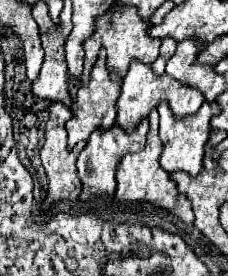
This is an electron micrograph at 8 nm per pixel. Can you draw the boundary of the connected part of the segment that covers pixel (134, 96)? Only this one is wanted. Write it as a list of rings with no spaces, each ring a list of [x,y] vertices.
[[[131,62],[129,70],[127,70],[125,78],[123,78],[121,96],[117,100],[117,124],[125,132],[131,132],[137,126],[137,122],[141,118],[147,118],[149,112],[153,108],[157,108],[159,102],[163,102],[163,100],[167,100],[171,104],[171,110],[173,110],[175,116],[189,116],[189,114],[199,110],[199,106],[205,102],[205,96],[197,88],[185,86],[185,84],[177,82],[175,78],[169,78],[169,74],[157,76],[151,70],[151,66],[145,66],[145,62]]]

